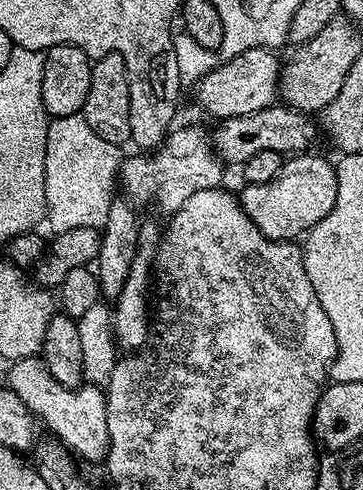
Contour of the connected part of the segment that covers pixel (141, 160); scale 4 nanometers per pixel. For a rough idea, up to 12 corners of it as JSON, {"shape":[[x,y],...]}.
{"shape":[[177,127],[163,145],[118,168],[135,205],[176,212],[219,187],[209,133]]}

